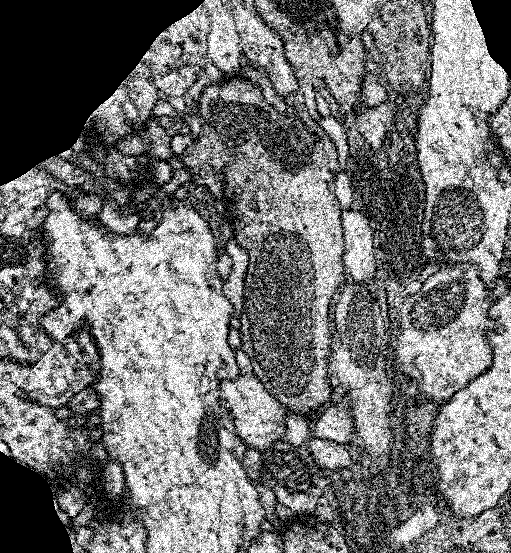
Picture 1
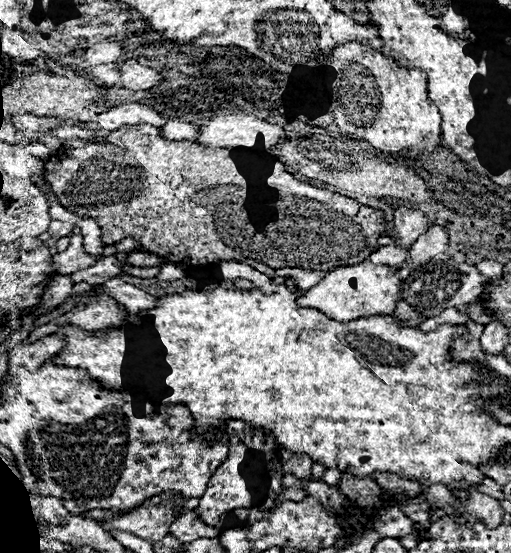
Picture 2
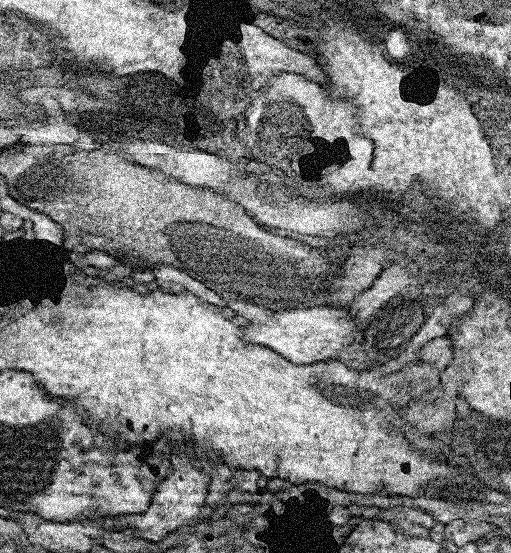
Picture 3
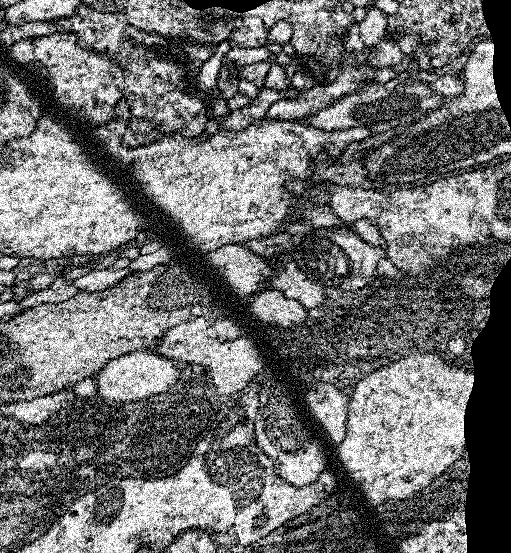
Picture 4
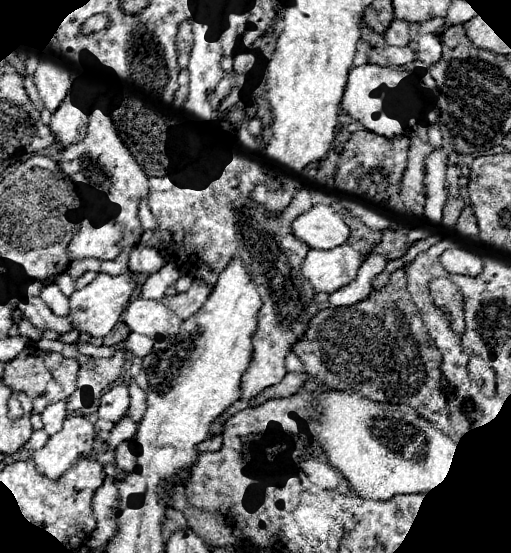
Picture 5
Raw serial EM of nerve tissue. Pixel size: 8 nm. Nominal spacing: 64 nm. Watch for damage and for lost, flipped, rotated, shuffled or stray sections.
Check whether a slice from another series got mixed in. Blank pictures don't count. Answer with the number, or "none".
5

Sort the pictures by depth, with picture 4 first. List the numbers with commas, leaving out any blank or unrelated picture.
4, 3, 2, 1

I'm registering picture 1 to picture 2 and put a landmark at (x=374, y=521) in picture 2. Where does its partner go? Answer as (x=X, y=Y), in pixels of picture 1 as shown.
(x=68, y=484)

